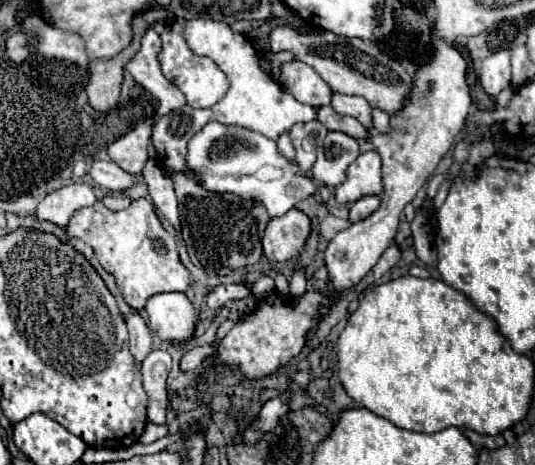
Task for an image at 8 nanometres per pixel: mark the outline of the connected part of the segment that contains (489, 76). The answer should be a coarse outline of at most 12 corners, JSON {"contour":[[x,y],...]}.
{"contour":[[510,53],[482,61],[480,83],[488,95],[510,85]]}

